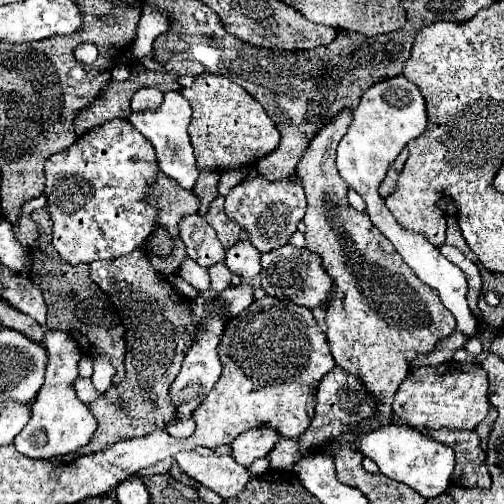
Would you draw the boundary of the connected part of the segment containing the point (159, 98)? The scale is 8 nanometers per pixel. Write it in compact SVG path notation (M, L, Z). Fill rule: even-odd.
M141 88L135 92L131 100L131 110L133 112L143 112L143 110L157 110L163 102L163 92L157 88Z

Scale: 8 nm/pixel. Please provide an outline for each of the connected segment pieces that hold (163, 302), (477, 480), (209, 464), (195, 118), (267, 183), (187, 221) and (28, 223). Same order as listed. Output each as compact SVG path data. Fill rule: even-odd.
M135 250L115 260L89 264L89 272L91 280L99 284L99 288L103 288L103 292L113 300L119 310L121 322L127 328L127 376L125 382L111 386L103 398L89 404L89 410L97 420L97 432L91 436L91 442L87 446L79 448L79 452L71 456L65 456L63 460L73 460L83 454L99 452L103 450L103 446L109 446L117 440L145 436L147 432L163 428L165 422L175 420L177 412L175 408L171 408L169 386L181 368L181 362L187 354L187 344L193 342L193 330L197 326L191 302L173 292L173 288L167 284L167 278L151 266L141 250ZM115 400L127 402L129 412L119 410L115 414L105 414L105 406L113 408L111 404Z
M475 430L471 432L425 432L431 438L451 446L455 450L455 476L453 484L455 486L465 486L465 488L489 488L491 486L491 476L487 472L485 464L485 452L479 444L479 436Z
M185 450L175 456L179 468L193 476L203 486L215 490L221 496L237 496L251 474L241 468L231 456L201 456L195 450Z
M199 74L189 88L181 90L181 94L191 102L193 108L189 136L199 168L223 170L241 164L253 166L261 156L277 148L279 130L271 116L241 86L227 80L227 76Z
M295 174L283 180L267 180L265 176L245 178L237 184L225 198L225 212L235 220L243 230L249 232L249 242L259 252L269 252L287 244L291 234L297 230L297 222L305 216L305 192L301 180Z
M187 214L179 222L179 236L187 248L187 256L209 268L225 258L225 250L215 236L215 230L201 214Z
M43 196L35 198L35 200L29 200L23 204L23 210L21 210L21 220L19 220L19 226L13 224L13 232L15 232L15 238L23 244L23 246L31 247L33 242L39 237L38 226L31 219L31 214L37 208L43 208L45 206L45 200Z

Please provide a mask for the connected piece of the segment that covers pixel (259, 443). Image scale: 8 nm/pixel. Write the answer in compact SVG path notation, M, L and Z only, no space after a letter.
M269 426L251 428L233 440L233 454L231 456L239 464L247 466L255 458L267 456L275 448L277 440L281 440L281 434L275 428L269 428Z

